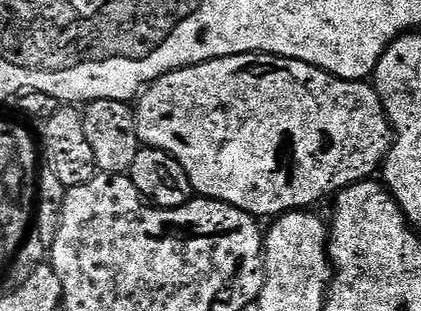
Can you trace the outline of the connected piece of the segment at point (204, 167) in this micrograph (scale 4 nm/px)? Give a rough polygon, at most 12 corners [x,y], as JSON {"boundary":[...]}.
{"boundary":[[235,54],[163,74],[141,143],[260,220],[369,181],[375,85]]}

